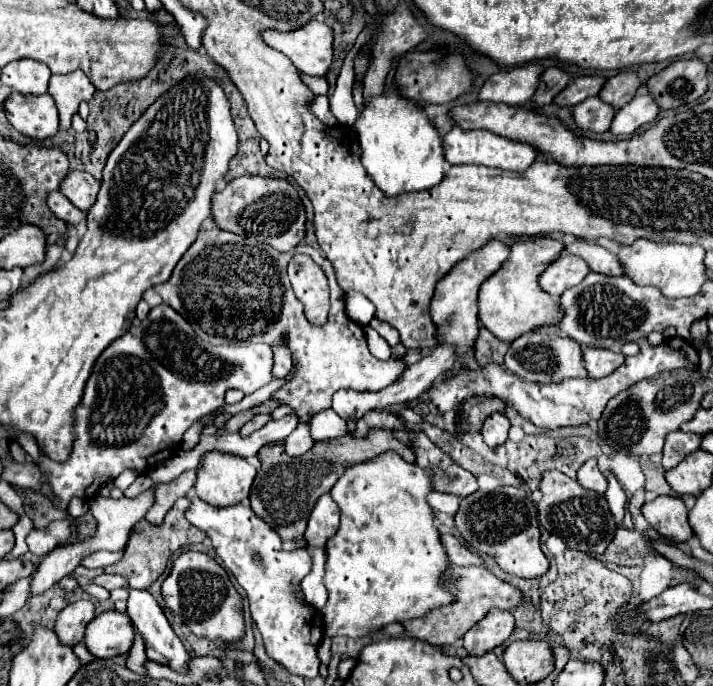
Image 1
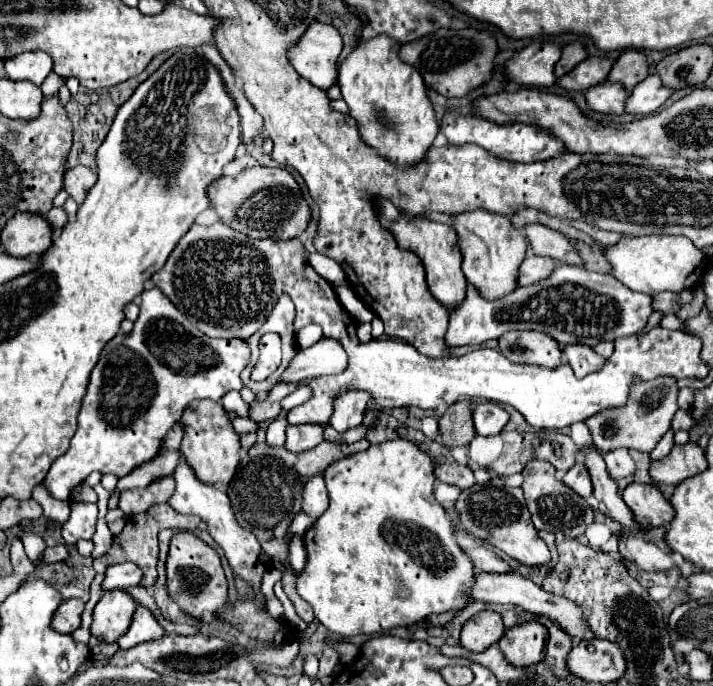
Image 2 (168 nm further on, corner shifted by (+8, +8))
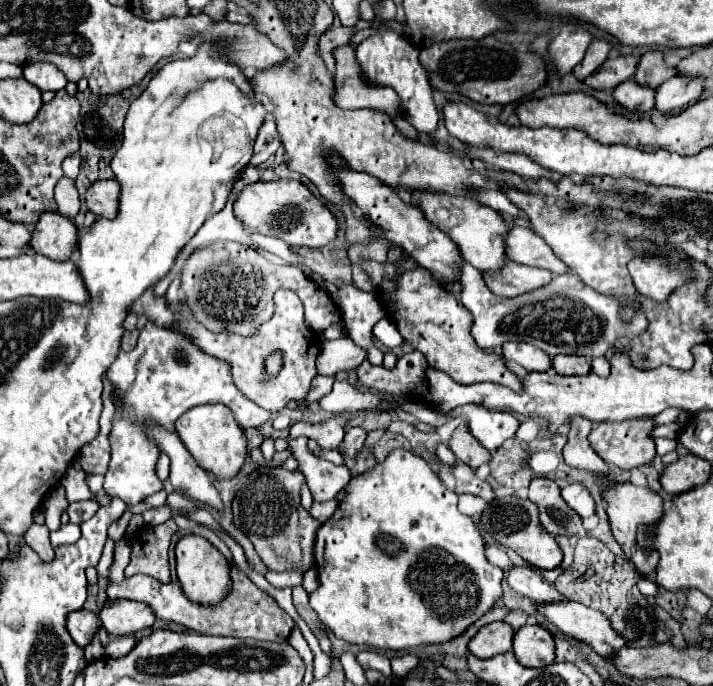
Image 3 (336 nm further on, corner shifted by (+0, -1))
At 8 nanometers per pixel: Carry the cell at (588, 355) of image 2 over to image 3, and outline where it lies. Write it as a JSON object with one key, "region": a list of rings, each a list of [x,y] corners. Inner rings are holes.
{"region":[[[556,355],[552,367],[558,375],[586,375],[590,373],[590,361],[580,355]]]}

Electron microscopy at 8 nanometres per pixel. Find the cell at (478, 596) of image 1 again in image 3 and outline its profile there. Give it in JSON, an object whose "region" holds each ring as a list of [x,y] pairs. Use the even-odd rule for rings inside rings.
{"region":[[[548,603],[538,605],[538,611],[546,615],[546,619],[556,629],[578,641],[592,645],[592,649],[604,657],[616,655],[616,651],[626,645],[626,639],[612,629],[612,623],[604,613],[582,603]]]}

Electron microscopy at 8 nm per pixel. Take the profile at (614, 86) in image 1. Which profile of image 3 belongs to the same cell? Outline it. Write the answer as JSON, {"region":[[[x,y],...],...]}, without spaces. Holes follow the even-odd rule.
{"region":[[[656,49],[656,51],[648,51],[640,57],[634,81],[638,81],[644,87],[648,85],[648,87],[656,89],[656,87],[660,87],[660,83],[664,83],[666,79],[670,79],[674,75],[678,75],[678,69],[668,67],[666,61],[664,61],[662,51]]]}

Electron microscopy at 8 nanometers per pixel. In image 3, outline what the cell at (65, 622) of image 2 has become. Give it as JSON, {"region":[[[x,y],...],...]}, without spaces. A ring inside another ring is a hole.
{"region":[[[86,609],[72,611],[68,615],[68,631],[70,631],[76,645],[86,647],[92,641],[94,633],[98,631],[96,619],[98,619],[98,615],[92,611],[86,611]]]}

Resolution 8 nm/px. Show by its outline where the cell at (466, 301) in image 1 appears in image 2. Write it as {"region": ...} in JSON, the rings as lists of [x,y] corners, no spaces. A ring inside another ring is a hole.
{"region":[[[382,198],[376,200],[376,204],[380,210],[380,222],[384,222],[384,226],[388,226],[388,230],[392,230],[392,234],[396,234],[396,240],[400,242],[400,246],[410,248],[424,262],[426,282],[428,282],[430,294],[438,302],[442,302],[442,306],[448,312],[456,310],[456,306],[460,306],[464,302],[466,288],[468,288],[468,280],[464,278],[464,272],[460,268],[462,254],[460,254],[456,230],[444,222],[434,222],[428,218],[404,218],[404,214],[400,214],[400,210],[396,210],[396,206],[392,206],[390,202],[384,202]]]}

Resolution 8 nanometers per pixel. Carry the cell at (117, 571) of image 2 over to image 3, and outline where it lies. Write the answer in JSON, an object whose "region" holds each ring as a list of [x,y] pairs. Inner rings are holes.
{"region":[[[236,565],[230,567],[230,577],[232,577],[232,593],[228,593],[216,607],[190,601],[184,595],[178,581],[164,585],[148,575],[132,575],[132,577],[124,577],[120,583],[110,583],[106,587],[106,595],[112,601],[114,599],[142,601],[148,607],[152,607],[152,611],[164,621],[180,623],[188,631],[206,633],[206,635],[230,635],[240,639],[250,637],[258,641],[286,641],[294,627],[292,617],[284,609],[280,609],[278,603],[266,591],[258,589],[242,571],[238,571]]]}

